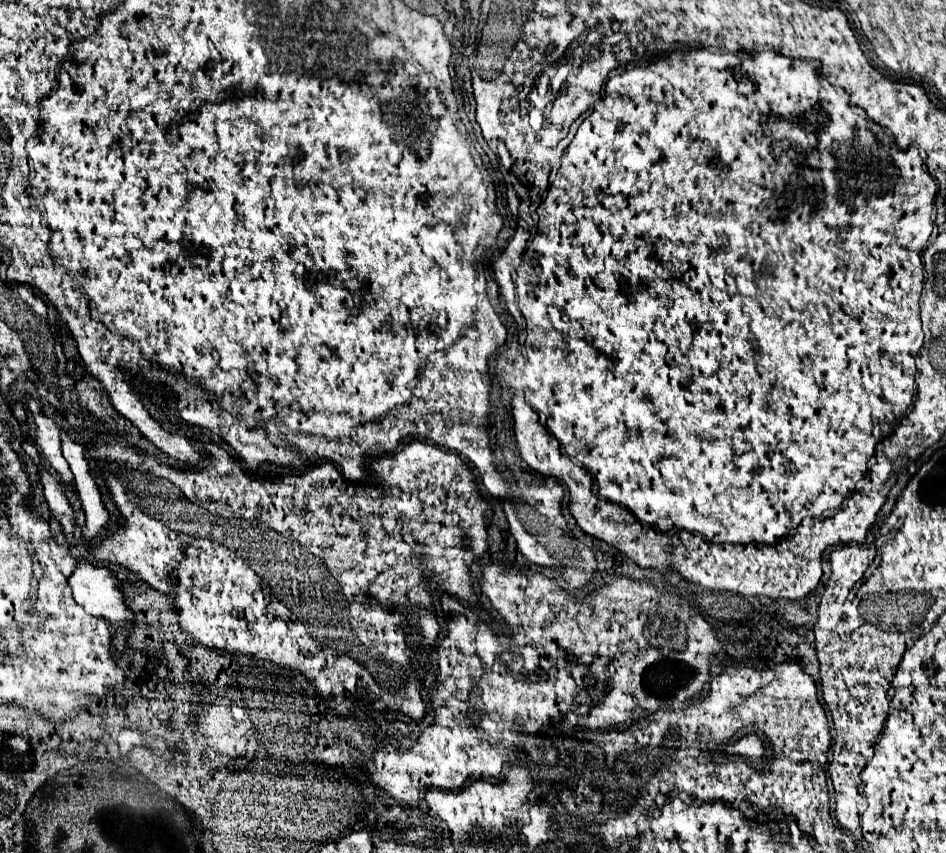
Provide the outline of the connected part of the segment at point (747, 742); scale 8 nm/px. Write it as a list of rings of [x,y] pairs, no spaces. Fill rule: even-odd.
[[[750,734],[750,736],[744,736],[739,738],[738,742],[725,745],[725,751],[728,756],[752,758],[752,760],[758,760],[764,756],[764,746],[762,746],[762,740],[756,736],[756,734]]]

